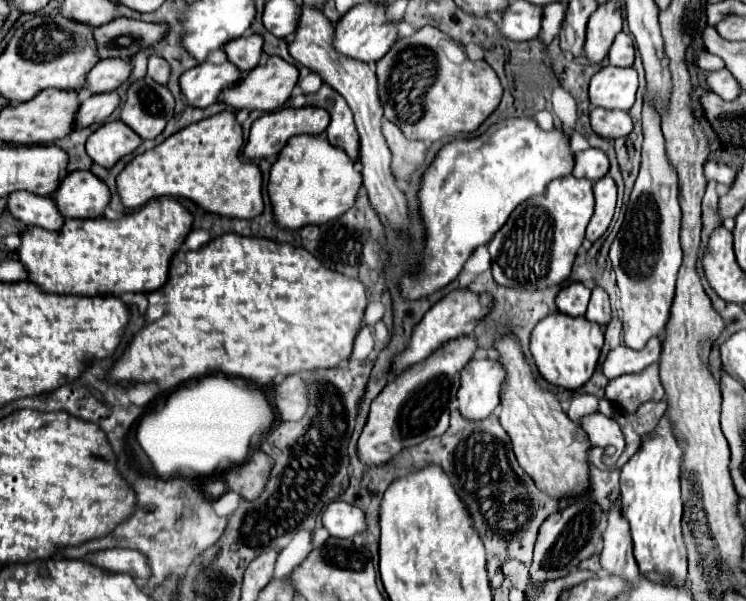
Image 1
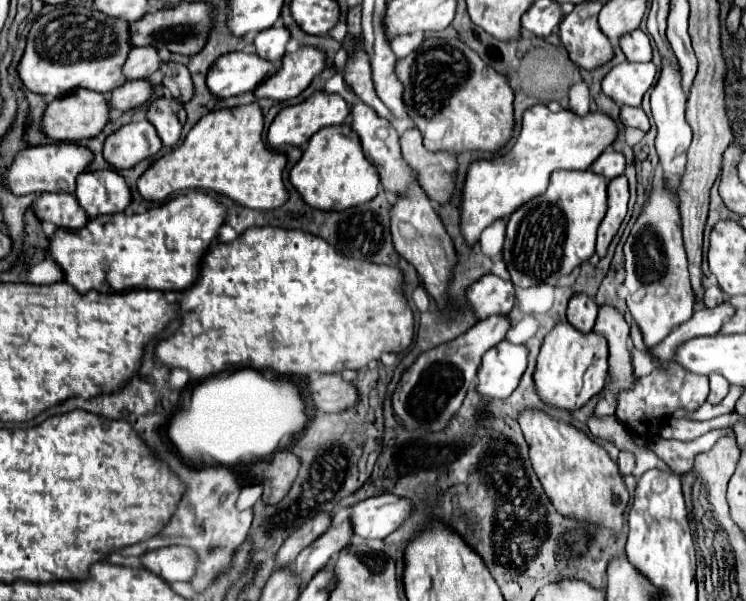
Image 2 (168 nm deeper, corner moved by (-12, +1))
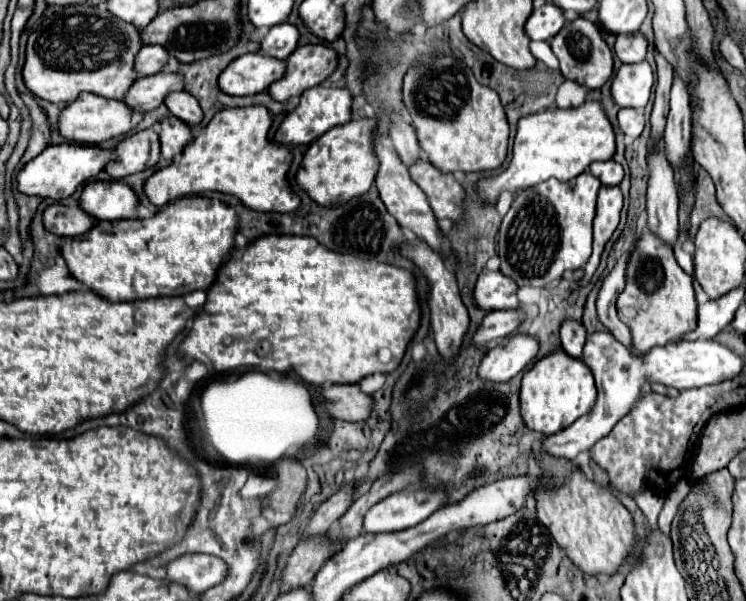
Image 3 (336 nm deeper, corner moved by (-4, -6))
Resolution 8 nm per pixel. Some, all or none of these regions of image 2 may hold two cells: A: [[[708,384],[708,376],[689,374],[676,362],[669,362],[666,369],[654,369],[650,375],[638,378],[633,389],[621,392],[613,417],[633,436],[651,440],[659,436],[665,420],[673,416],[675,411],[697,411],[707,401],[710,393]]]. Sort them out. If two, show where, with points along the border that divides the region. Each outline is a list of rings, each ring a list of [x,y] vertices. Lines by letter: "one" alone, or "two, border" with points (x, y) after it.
A: one

